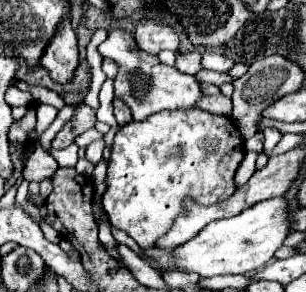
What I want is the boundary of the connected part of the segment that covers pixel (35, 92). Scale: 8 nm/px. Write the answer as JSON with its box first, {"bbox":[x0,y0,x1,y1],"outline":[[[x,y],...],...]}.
{"bbox":[16,81,66,110],"outline":[[[23,81],[17,83],[16,86],[22,88],[22,90],[28,90],[39,104],[52,105],[58,110],[61,110],[66,105],[64,99],[59,94],[47,87],[31,85]]]}

